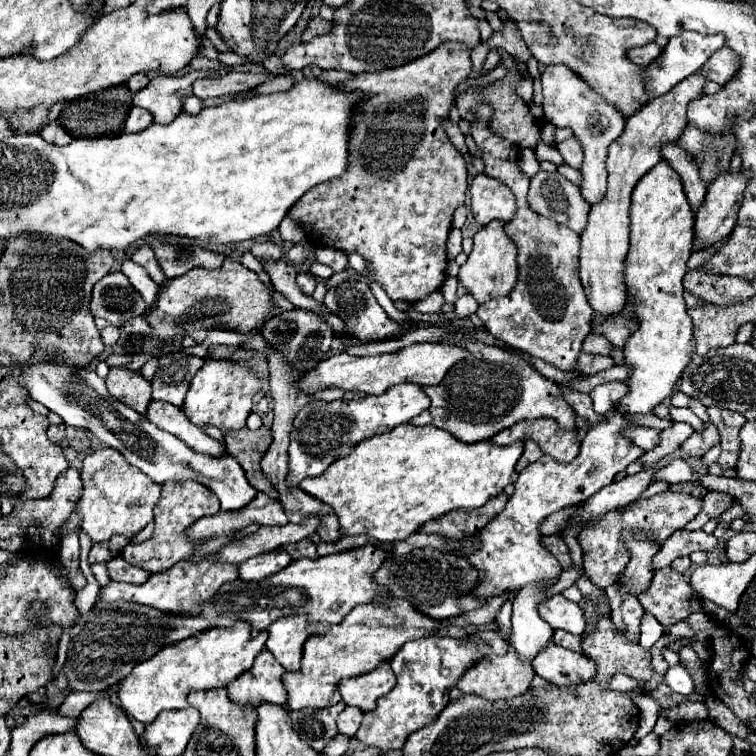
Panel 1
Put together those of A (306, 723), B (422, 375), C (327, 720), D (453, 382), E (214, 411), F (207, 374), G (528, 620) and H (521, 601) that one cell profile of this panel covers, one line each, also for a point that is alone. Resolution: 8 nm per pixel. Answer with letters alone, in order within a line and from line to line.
A C
B
D
E F
G H

